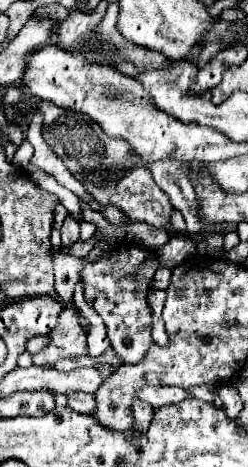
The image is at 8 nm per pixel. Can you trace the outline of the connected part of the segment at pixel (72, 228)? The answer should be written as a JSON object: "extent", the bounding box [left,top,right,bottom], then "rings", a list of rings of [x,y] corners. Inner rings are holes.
{"extent":[60,217,80,247],"rings":[[[66,217],[62,223],[62,229],[60,229],[60,235],[62,235],[62,247],[68,247],[74,241],[79,241],[80,223],[72,217]]]}

